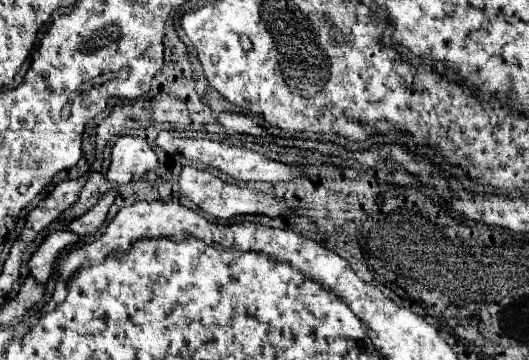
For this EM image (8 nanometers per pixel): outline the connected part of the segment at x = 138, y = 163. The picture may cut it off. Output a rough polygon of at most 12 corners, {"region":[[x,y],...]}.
{"region":[[143,138],[113,144],[107,180],[143,178],[157,156]]}

